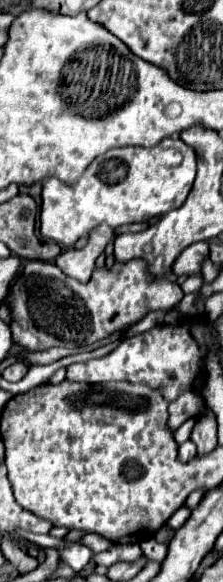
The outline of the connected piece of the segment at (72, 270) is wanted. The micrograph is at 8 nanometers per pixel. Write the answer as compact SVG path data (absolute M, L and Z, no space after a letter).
M99 225L99 229L95 229L95 233L91 233L89 243L83 249L65 249L55 259L55 265L59 269L63 269L63 273L67 273L69 277L85 283L85 281L89 281L91 273L95 271L97 257L105 251L107 243L113 241L115 237L117 235L109 225Z

